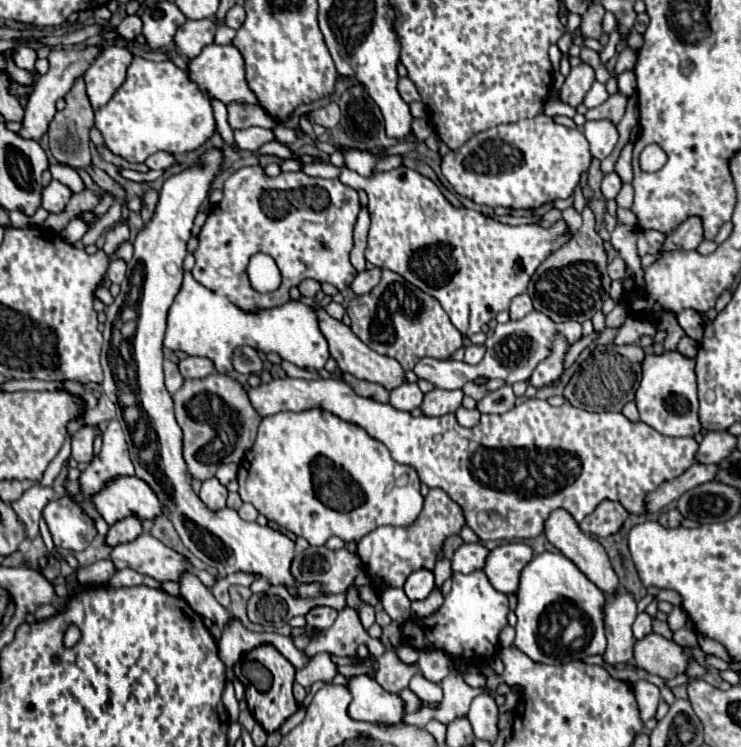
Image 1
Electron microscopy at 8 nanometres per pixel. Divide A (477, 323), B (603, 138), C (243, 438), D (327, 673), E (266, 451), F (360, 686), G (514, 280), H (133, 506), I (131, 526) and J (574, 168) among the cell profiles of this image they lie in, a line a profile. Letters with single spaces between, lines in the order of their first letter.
A G
B
C
D
E
F
H
I
J

